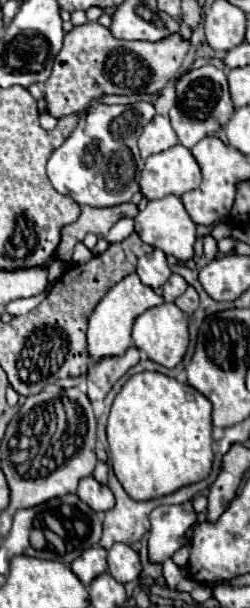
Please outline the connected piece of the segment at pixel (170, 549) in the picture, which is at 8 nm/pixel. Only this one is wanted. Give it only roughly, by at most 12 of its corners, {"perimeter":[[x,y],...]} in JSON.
{"perimeter":[[193,500],[149,514],[149,558],[165,562],[197,524]]}

